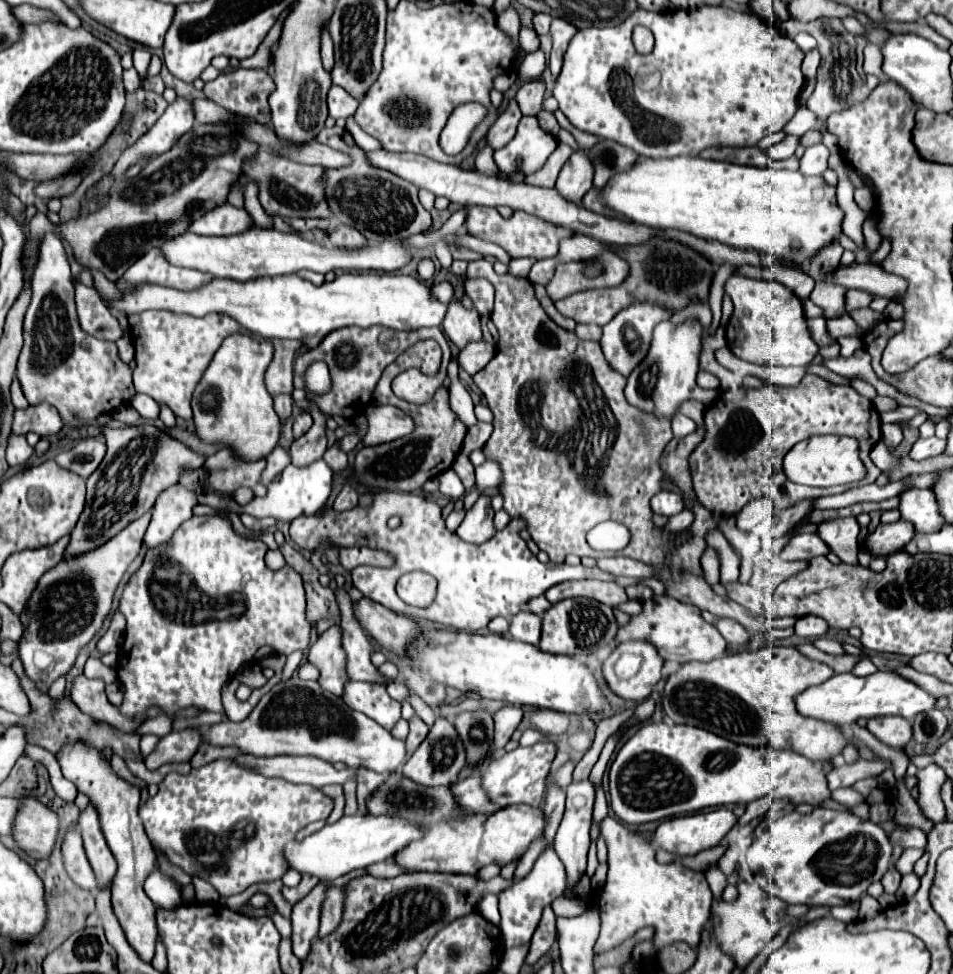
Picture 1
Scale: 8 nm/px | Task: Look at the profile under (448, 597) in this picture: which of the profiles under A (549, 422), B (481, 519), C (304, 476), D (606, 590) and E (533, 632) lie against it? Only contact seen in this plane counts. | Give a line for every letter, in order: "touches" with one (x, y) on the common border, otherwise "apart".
A: touches (521, 517)
B: touches (473, 542)
C: touches (302, 516)
D: touches (578, 579)
E: touches (518, 613)

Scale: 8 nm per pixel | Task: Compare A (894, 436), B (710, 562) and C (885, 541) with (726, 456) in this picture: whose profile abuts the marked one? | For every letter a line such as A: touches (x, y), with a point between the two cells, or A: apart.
A: touches (880, 432)
B: apart
C: apart

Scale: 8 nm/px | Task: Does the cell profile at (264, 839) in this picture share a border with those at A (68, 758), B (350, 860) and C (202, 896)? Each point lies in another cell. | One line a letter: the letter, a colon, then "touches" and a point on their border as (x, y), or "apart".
A: touches (144, 829)
B: touches (282, 853)
C: touches (208, 883)

